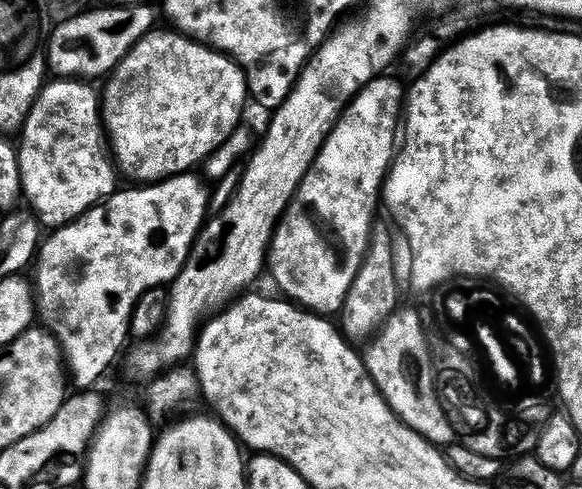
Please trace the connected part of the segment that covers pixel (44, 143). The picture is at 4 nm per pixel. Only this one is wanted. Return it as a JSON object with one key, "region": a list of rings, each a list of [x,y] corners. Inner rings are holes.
{"region":[[[80,78],[45,83],[24,122],[24,137],[18,140],[23,199],[48,230],[72,224],[118,190],[118,169],[106,147],[102,96],[88,84]]]}

